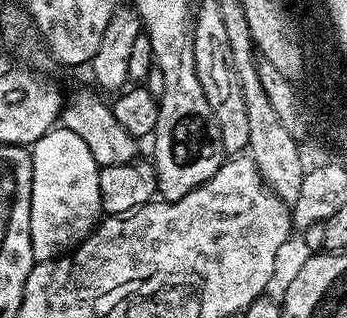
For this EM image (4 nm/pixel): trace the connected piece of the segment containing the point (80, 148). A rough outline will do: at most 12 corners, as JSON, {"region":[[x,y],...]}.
{"region":[[55,126],[29,148],[33,258],[95,231],[99,163]]}

